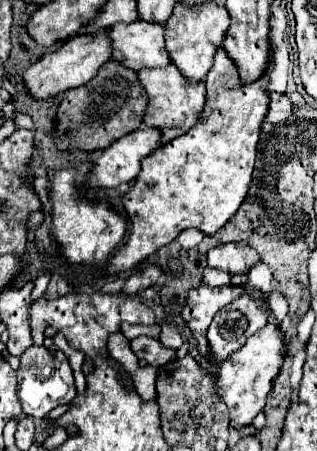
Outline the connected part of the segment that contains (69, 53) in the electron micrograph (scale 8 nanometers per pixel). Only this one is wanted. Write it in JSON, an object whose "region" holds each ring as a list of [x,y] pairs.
{"region":[[[97,30],[95,34],[77,34],[69,40],[65,40],[63,46],[57,48],[55,52],[45,54],[41,60],[31,64],[25,70],[23,80],[25,80],[25,86],[29,88],[29,92],[35,98],[45,100],[45,98],[51,98],[51,96],[57,96],[57,94],[69,90],[69,88],[83,86],[87,80],[91,80],[97,74],[97,70],[107,60],[111,60],[109,30]]]}

